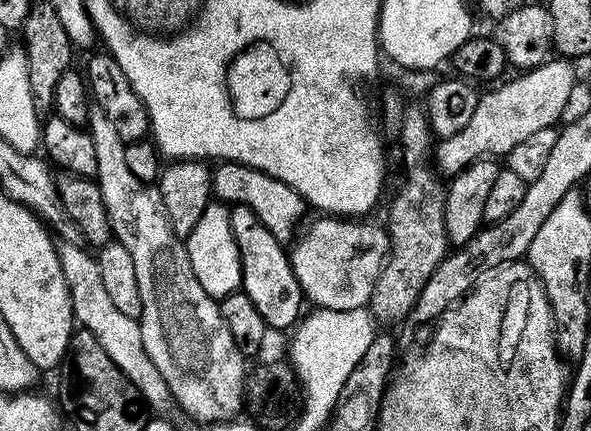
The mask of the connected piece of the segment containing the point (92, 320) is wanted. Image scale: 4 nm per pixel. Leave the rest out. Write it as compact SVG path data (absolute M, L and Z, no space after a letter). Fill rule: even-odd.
M63 240L56 242L58 264L62 264L62 276L66 276L66 288L70 292L73 319L83 329L89 330L98 340L98 344L102 344L102 348L106 348L106 356L110 356L110 360L114 360L114 364L118 364L118 368L132 381L134 388L138 388L138 392L143 396L145 403L153 411L164 412L160 410L173 409L172 393L166 388L166 380L162 380L162 372L158 372L154 368L150 356L146 356L146 348L142 348L142 332L140 331L139 321L123 314L111 302L110 295L106 293L106 288L102 285L102 275L98 273L98 264L95 257L91 253L88 255L87 252L89 253L84 246L76 246L72 242Z

